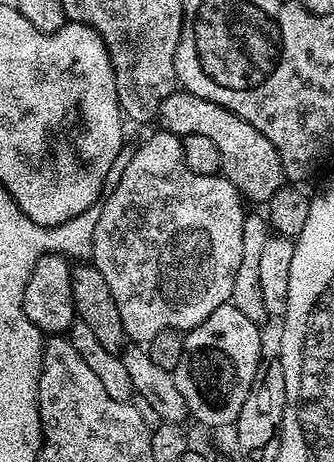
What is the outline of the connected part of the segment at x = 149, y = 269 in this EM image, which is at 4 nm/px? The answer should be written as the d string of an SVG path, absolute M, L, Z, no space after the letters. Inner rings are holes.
M156 131L133 154L129 157L129 162L125 165L125 170L121 173L121 178L117 182L112 182L107 196L99 205L99 223L95 223L95 235L93 236L93 256L91 264L97 268L99 275L107 279L107 287L111 287L111 295L115 299L115 307L119 307L119 319L123 319L123 328L125 328L126 338L133 343L148 343L159 335L159 331L164 329L175 329L178 331L188 331L194 329L215 307L223 307L230 304L231 287L235 287L235 271L239 271L239 259L243 259L243 223L247 216L246 206L243 204L243 198L237 192L237 188L220 175L212 177L211 175L195 175L187 167L183 159L183 147L181 138L173 133Z

